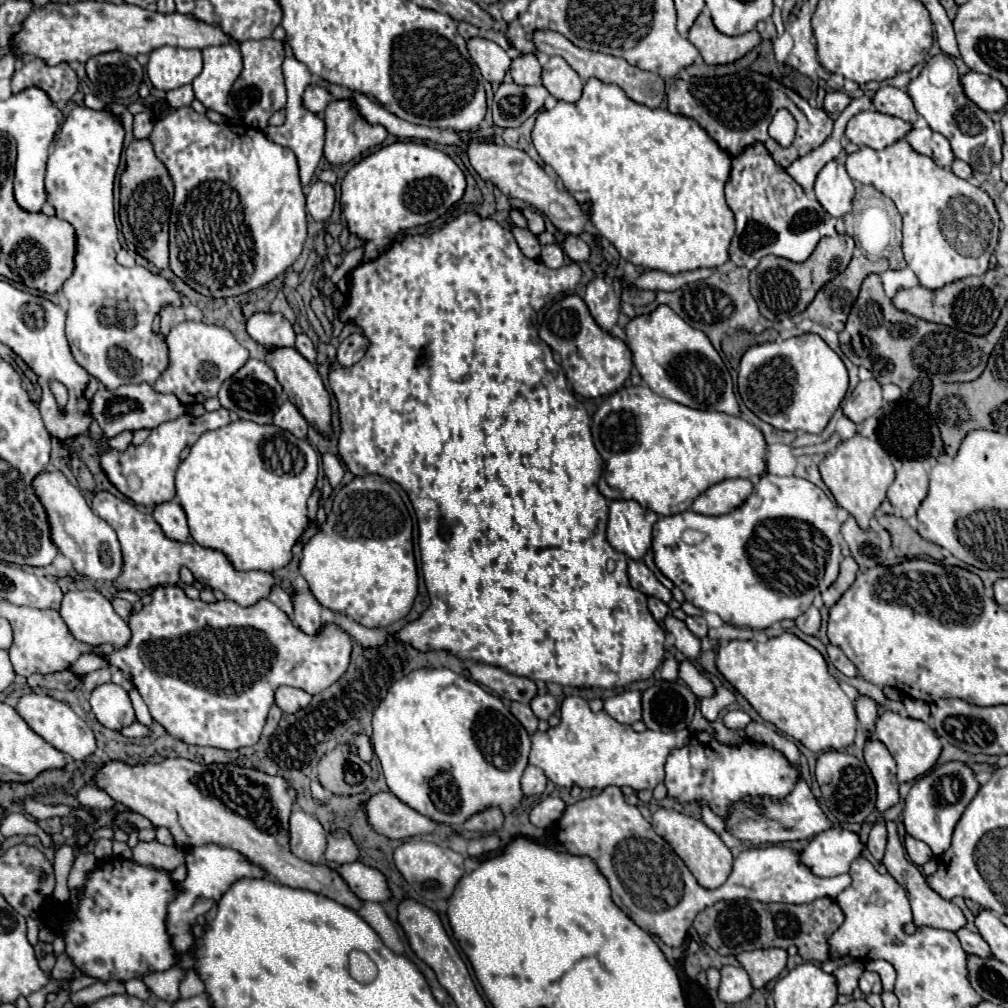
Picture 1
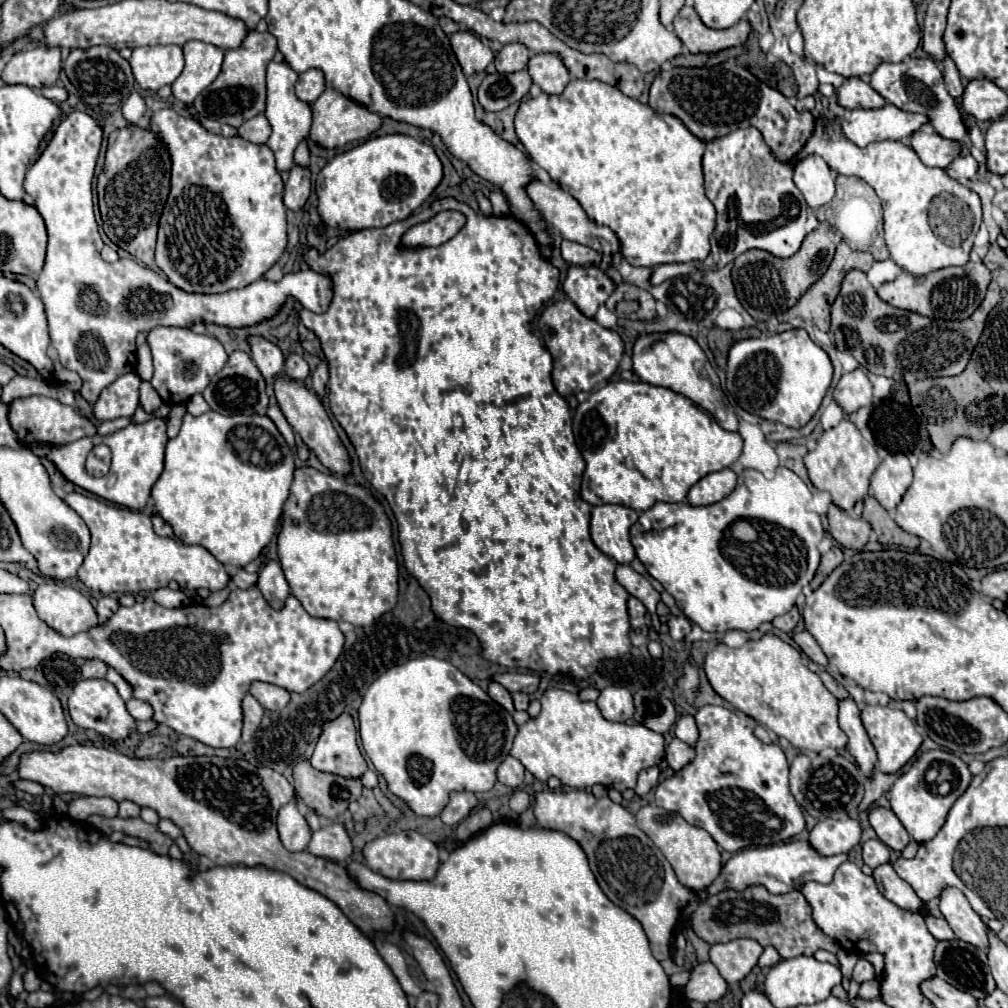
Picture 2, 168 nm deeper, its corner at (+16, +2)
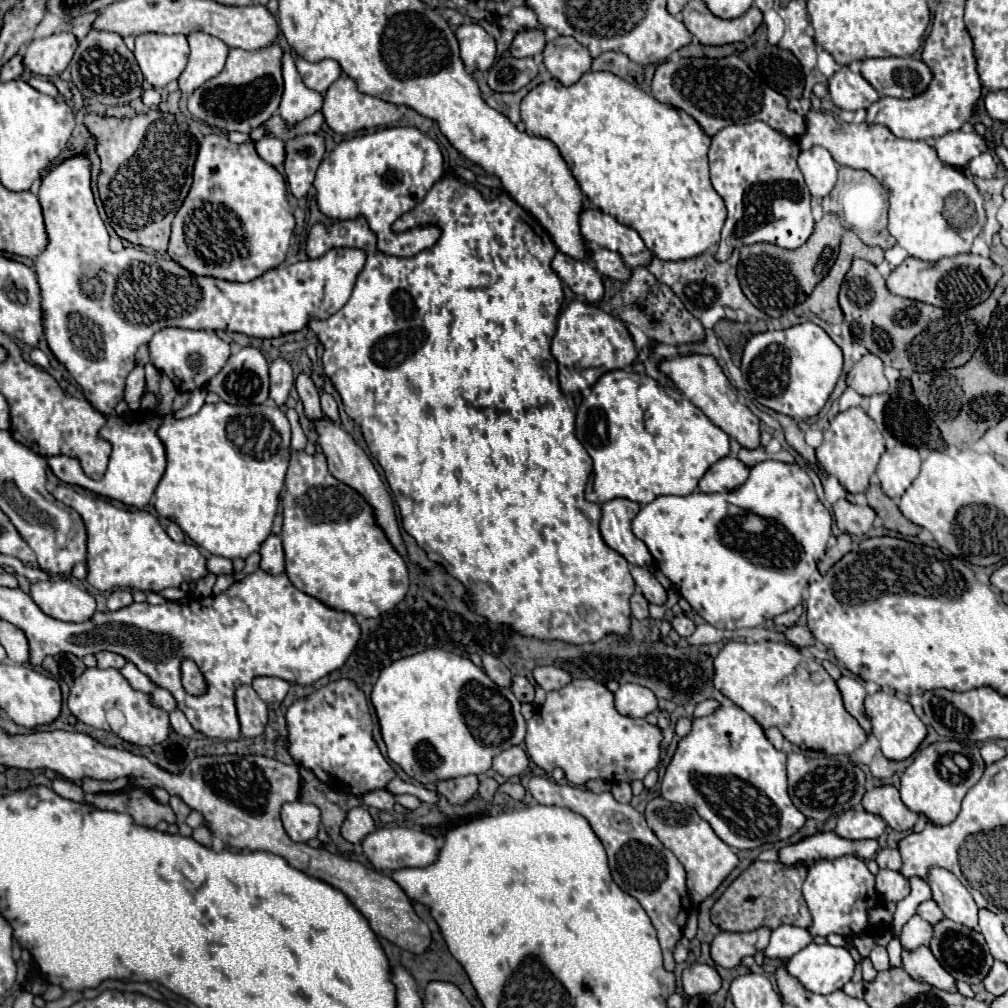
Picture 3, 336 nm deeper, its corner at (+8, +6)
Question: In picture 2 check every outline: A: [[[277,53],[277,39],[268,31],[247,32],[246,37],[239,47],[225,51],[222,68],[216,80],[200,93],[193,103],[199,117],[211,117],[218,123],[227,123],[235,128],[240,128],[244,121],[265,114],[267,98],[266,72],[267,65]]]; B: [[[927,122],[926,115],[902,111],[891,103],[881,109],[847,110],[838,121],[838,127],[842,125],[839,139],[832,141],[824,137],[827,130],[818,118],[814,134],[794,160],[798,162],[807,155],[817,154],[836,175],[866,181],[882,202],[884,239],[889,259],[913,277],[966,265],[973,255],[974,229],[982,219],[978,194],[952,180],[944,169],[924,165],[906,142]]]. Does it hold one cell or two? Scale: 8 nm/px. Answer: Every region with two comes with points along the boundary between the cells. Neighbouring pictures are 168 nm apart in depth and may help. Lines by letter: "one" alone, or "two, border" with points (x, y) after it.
A: one
B: two, border (840, 135), (847, 137), (857, 146), (865, 146), (870, 142), (887, 139), (905, 141)

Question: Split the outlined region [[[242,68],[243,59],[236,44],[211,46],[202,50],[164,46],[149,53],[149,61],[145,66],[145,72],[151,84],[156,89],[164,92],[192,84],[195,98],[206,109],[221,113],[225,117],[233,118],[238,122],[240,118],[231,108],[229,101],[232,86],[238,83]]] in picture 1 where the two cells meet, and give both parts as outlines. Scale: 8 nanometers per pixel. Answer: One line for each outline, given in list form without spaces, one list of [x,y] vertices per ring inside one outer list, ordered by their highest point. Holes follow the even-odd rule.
[[[226,44],[206,47],[201,50],[202,72],[194,78],[192,88],[195,98],[217,113],[240,121],[230,106],[232,86],[238,83],[243,68],[243,59],[238,45]]]
[[[164,46],[149,53],[145,66],[146,76],[156,89],[173,91],[193,83],[202,72],[201,50]]]

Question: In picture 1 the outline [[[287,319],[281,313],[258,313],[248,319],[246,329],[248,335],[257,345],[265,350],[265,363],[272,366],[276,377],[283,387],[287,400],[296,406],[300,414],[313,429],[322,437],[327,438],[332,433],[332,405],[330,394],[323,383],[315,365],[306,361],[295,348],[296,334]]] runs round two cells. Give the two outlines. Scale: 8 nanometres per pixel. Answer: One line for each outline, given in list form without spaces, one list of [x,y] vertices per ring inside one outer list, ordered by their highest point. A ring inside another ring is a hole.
[[[279,312],[254,314],[246,323],[248,335],[265,352],[273,349],[295,348],[297,336],[292,326]]]
[[[296,348],[273,349],[265,352],[265,363],[272,366],[276,377],[283,387],[287,400],[296,406],[300,414],[313,429],[316,429],[322,437],[327,438],[332,433],[332,405],[330,394],[323,383],[315,365],[306,361]]]

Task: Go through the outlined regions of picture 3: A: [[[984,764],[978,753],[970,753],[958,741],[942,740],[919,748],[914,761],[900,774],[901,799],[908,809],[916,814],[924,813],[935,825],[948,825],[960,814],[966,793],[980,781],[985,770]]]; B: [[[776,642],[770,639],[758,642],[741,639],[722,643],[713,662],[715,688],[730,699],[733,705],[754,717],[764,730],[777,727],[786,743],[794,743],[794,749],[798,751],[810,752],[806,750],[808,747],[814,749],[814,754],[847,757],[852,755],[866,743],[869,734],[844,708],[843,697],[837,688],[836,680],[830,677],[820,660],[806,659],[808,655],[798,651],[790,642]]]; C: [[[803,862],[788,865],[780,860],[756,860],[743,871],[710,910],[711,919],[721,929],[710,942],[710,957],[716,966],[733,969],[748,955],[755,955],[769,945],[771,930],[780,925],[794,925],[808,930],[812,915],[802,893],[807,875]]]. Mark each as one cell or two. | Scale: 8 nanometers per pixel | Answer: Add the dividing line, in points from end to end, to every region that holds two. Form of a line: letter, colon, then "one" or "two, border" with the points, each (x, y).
A: one
B: one
C: two, border (720, 930), (746, 931), (759, 926), (766, 926), (770, 930)

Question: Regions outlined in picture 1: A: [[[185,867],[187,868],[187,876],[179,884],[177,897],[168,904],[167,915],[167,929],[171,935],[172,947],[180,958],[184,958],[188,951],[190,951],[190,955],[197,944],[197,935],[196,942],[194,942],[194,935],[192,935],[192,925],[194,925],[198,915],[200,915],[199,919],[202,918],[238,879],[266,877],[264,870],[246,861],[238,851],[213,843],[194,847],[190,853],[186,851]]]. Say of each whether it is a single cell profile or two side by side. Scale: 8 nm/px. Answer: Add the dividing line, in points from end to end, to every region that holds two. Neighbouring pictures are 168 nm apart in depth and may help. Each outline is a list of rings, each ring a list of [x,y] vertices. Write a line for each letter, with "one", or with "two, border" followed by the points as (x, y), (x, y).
A: one

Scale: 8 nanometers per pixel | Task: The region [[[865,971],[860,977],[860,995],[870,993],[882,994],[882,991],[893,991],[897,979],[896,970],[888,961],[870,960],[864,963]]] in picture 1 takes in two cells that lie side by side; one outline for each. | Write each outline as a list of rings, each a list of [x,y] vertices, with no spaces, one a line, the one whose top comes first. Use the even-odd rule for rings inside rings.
[[[882,959],[870,960],[864,964],[865,970],[876,972],[881,977],[883,991],[893,991],[897,979],[894,966]]]
[[[865,970],[860,977],[860,995],[866,997],[870,993],[882,994],[881,977],[876,972]]]

